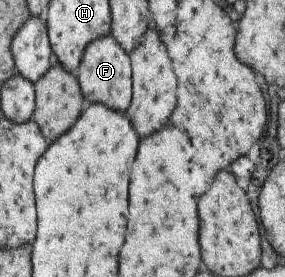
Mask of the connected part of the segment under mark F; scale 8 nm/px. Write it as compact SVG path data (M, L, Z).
M110 34L98 37L84 47L74 75L86 103L102 103L118 113L126 111L131 99L131 64L129 55Z

